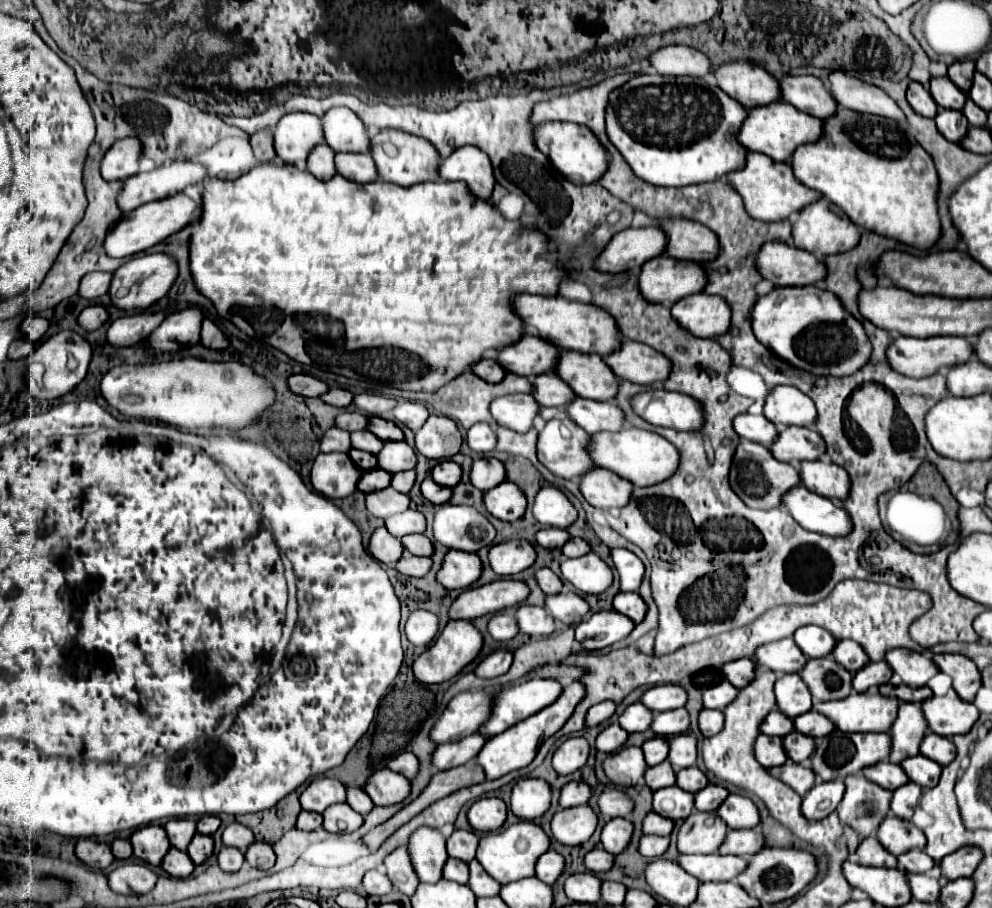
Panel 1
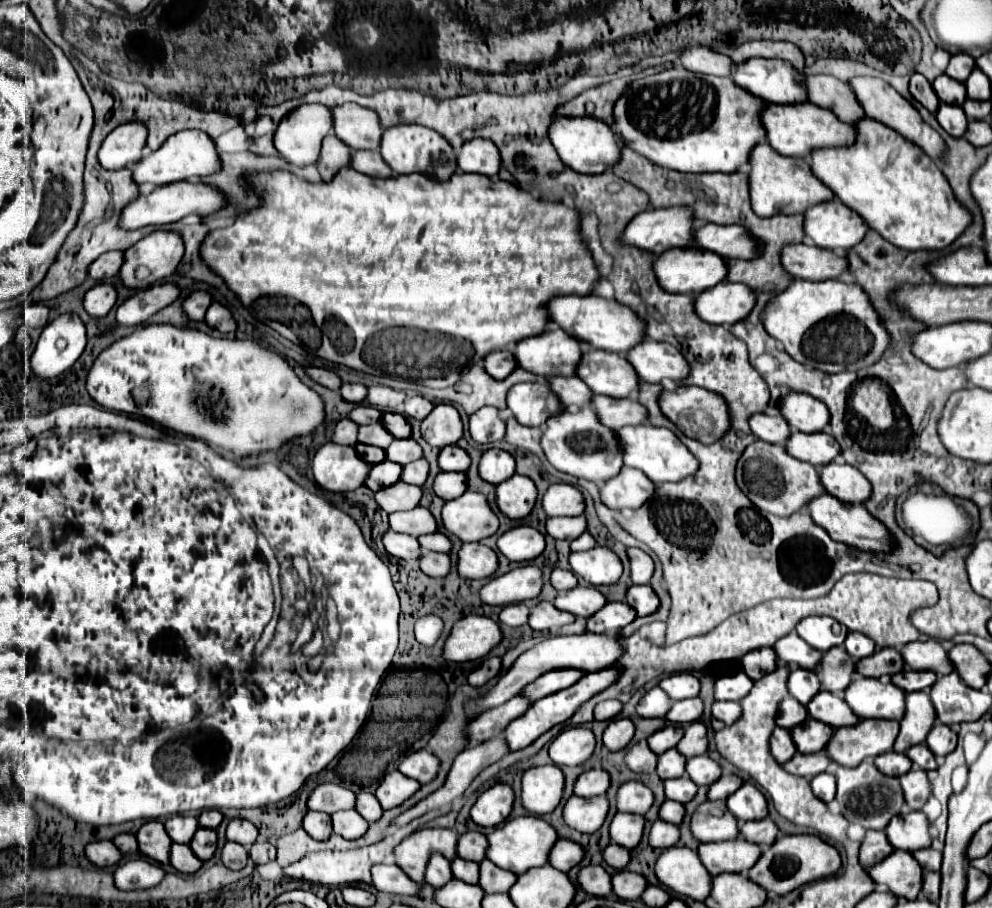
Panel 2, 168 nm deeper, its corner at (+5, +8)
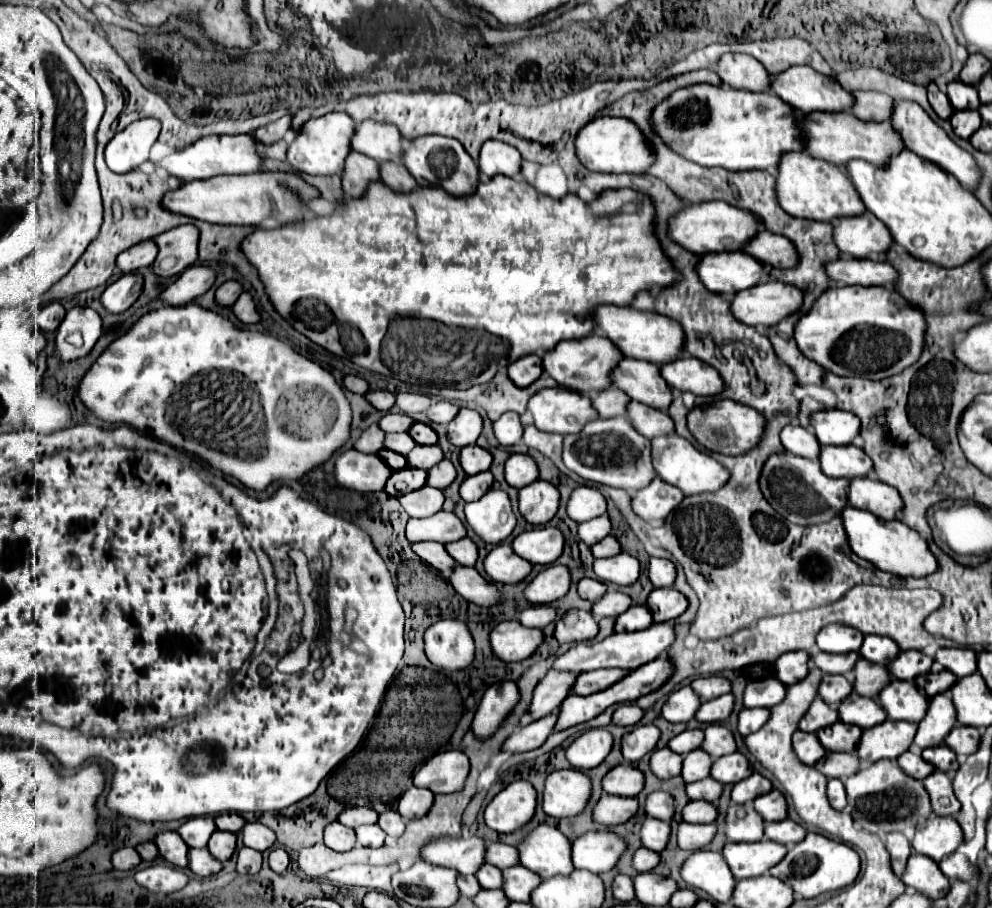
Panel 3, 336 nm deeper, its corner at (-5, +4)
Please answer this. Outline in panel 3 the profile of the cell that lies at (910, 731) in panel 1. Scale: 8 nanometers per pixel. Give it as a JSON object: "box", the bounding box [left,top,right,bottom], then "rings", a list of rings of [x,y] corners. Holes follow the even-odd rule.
{"box":[914,693,956,749],"rings":[[[940,693],[930,699],[928,711],[924,719],[918,723],[918,733],[914,737],[914,745],[918,749],[936,747],[944,741],[944,737],[956,725],[956,711],[952,709],[952,701],[948,701],[946,693]]]}

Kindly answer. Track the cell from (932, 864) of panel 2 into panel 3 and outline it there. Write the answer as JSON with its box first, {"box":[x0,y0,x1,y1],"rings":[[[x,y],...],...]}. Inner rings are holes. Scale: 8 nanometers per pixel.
{"box":[938,853,976,881],"rings":[[[952,853],[946,859],[942,859],[938,863],[940,871],[948,877],[948,879],[962,879],[962,881],[970,881],[972,875],[976,873],[976,867],[966,859],[966,855],[962,853]]]}

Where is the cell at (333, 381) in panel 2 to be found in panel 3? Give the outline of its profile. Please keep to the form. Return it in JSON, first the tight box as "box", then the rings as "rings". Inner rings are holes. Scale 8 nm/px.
{"box":[344,375,368,395],"rings":[[[346,375],[346,377],[344,377],[344,387],[346,387],[348,391],[360,393],[360,395],[364,395],[364,393],[368,391],[368,383],[366,383],[364,379],[360,379],[360,377],[354,377],[354,375]]]}

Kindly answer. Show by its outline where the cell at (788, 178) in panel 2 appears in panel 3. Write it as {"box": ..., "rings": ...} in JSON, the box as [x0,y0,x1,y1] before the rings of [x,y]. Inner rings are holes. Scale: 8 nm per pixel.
{"box":[776,151,866,221],"rings":[[[804,151],[782,155],[776,177],[776,199],[788,215],[816,219],[816,221],[834,221],[836,217],[856,215],[866,211],[848,175],[840,167],[828,161],[808,157],[808,153]]]}

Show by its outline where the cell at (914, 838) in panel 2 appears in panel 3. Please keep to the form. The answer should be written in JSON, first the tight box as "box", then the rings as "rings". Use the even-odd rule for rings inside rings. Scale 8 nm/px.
{"box":[912,813,960,861],"rings":[[[932,813],[916,827],[912,849],[934,861],[942,861],[948,857],[948,853],[956,851],[960,841],[960,825],[952,817],[940,817]]]}

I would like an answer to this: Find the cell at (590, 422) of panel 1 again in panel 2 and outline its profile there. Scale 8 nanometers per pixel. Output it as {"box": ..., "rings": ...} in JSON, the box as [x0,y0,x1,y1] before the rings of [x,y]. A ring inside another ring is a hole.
{"box":[592,395,648,431],"rings":[[[594,395],[592,401],[600,421],[614,431],[626,425],[640,425],[648,419],[648,409],[636,399],[614,399],[606,395]]]}

